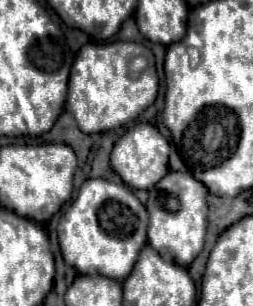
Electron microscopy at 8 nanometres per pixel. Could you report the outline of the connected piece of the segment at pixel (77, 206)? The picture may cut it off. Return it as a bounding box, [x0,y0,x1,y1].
[56,179,148,281]

